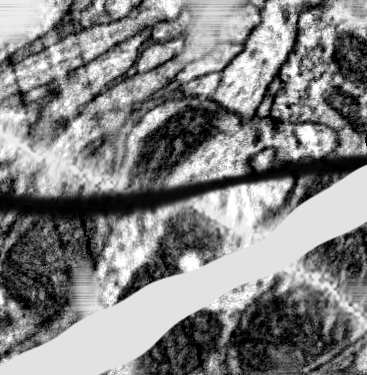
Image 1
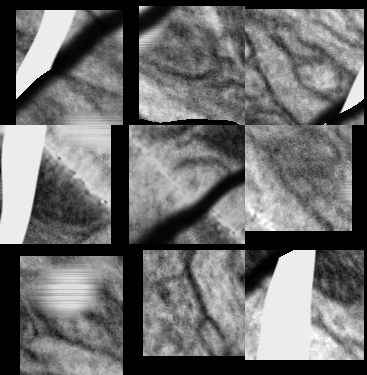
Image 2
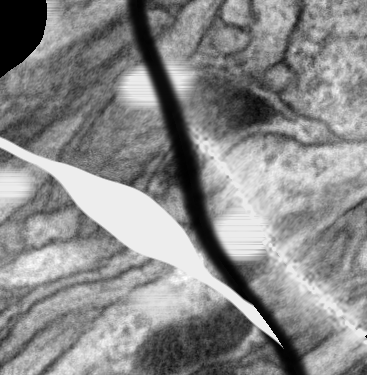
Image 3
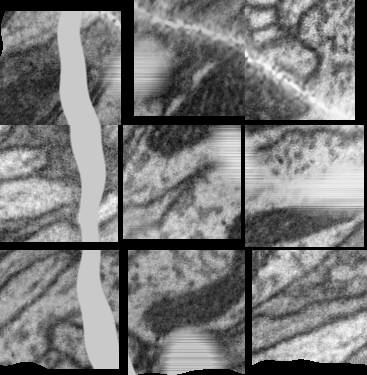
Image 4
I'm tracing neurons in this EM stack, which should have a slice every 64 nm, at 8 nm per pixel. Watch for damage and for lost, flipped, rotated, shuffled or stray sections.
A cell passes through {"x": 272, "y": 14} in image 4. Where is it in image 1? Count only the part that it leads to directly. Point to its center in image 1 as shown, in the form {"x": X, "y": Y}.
{"x": 217, "y": 60}

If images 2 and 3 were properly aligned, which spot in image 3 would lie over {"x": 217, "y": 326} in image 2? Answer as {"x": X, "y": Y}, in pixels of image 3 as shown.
{"x": 271, "y": 68}

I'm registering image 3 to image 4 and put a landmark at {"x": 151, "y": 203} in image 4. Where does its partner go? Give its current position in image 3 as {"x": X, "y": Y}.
{"x": 151, "y": 265}

